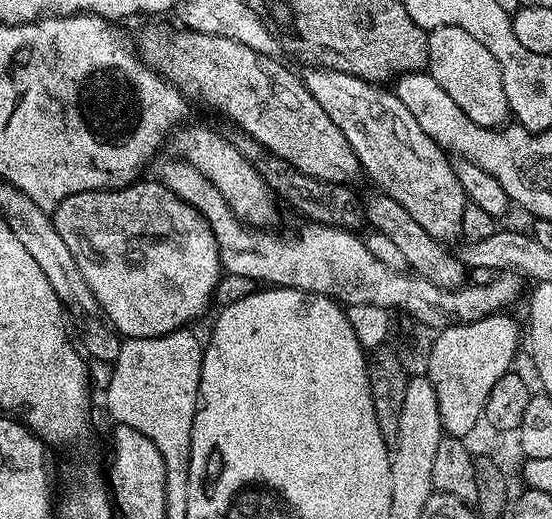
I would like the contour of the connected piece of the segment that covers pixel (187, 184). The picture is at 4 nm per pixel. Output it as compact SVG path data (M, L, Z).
M157 156L150 165L151 176L206 219L214 233L220 268L225 274L245 276L268 287L317 293L344 307L370 304L389 311L405 309L416 320L417 326L435 331L474 323L491 313L507 310L507 305L514 304L520 297L522 278L518 273L507 271L501 272L497 281L488 281L485 285L468 283L463 289L439 289L411 271L394 271L386 267L386 263L370 255L363 236L338 229L335 225L304 223L297 233L272 233L276 231L249 227L237 219L226 199L222 199L222 191L218 191L202 171L179 156L171 156Z

